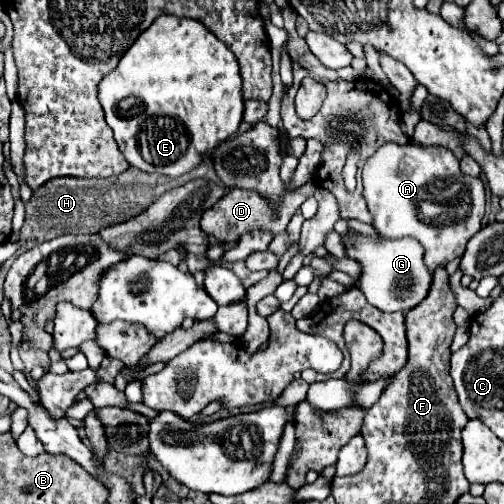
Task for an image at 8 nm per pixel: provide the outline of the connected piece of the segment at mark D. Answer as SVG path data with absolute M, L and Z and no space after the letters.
M307 182L301 188L287 192L285 198L283 198L283 204L281 204L283 208L279 208L279 212L271 212L269 206L267 206L267 202L257 192L253 192L253 190L241 190L241 188L231 188L223 198L219 198L215 202L215 206L211 206L203 214L201 228L203 228L203 232L215 236L223 244L235 244L235 242L239 242L239 238L243 234L253 232L253 230L267 230L271 234L281 234L281 232L285 232L285 228L287 228L291 216L295 214L295 210L305 202L307 196L311 196L315 192L315 188L317 188L315 182Z

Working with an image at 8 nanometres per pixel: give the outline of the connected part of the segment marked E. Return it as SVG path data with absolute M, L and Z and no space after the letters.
M171 14L155 18L155 22L123 54L119 66L99 82L97 92L119 150L131 166L143 172L167 176L191 172L215 146L237 132L243 118L241 74L233 52L201 22L193 18L175 18Z

